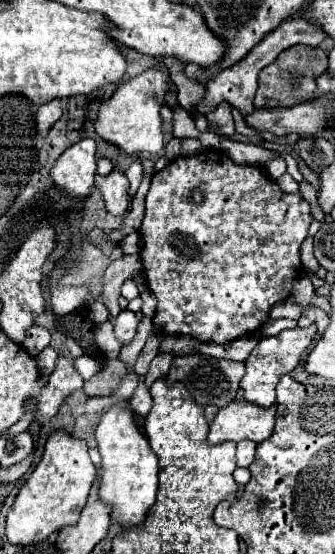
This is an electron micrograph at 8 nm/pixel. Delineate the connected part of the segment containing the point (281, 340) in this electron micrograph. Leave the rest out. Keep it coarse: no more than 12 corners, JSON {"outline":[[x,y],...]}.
{"outline":[[317,325],[259,339],[247,357],[243,397],[269,407],[275,385],[315,339]]}

